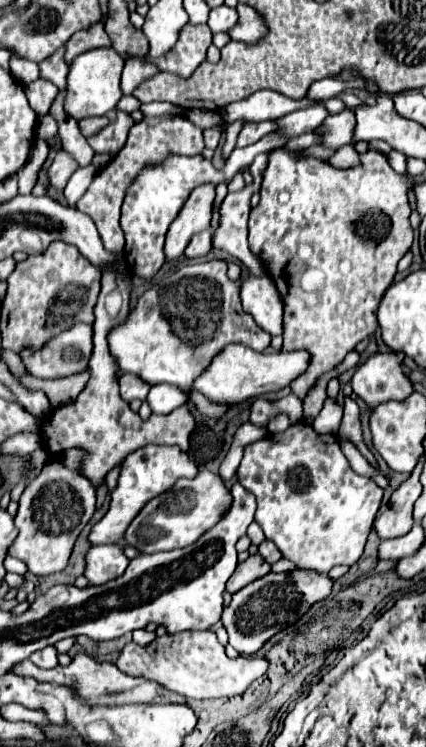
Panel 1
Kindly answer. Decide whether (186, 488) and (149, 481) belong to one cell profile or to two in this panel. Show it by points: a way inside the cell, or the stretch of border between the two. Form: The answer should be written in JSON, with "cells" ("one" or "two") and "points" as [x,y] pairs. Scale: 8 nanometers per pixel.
{"cells":"two","points":[[123,544],[123,539],[130,522],[137,517],[141,509],[149,501],[170,491],[178,480],[182,478],[193,479],[200,470]]}

